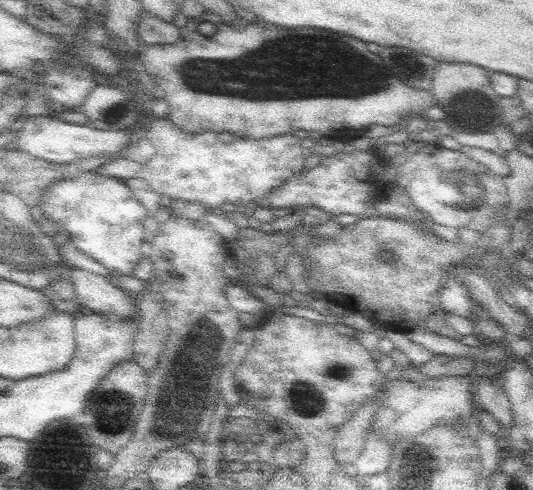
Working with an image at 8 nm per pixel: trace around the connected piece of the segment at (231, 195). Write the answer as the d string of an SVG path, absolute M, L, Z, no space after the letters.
M155 118L152 127L148 125L142 133L149 139L155 154L146 164L134 162L123 155L116 159L106 161L96 173L120 180L134 177L146 179L152 190L158 195L169 197L172 202L183 200L186 202L200 201L209 210L217 212L224 203L231 203L241 207L254 201L264 202L272 191L284 186L288 179L297 173L304 171L307 157L302 154L301 140L294 133L275 135L274 137L252 139L235 137L228 143L222 142L214 131L203 131L191 134L182 131L170 118Z

